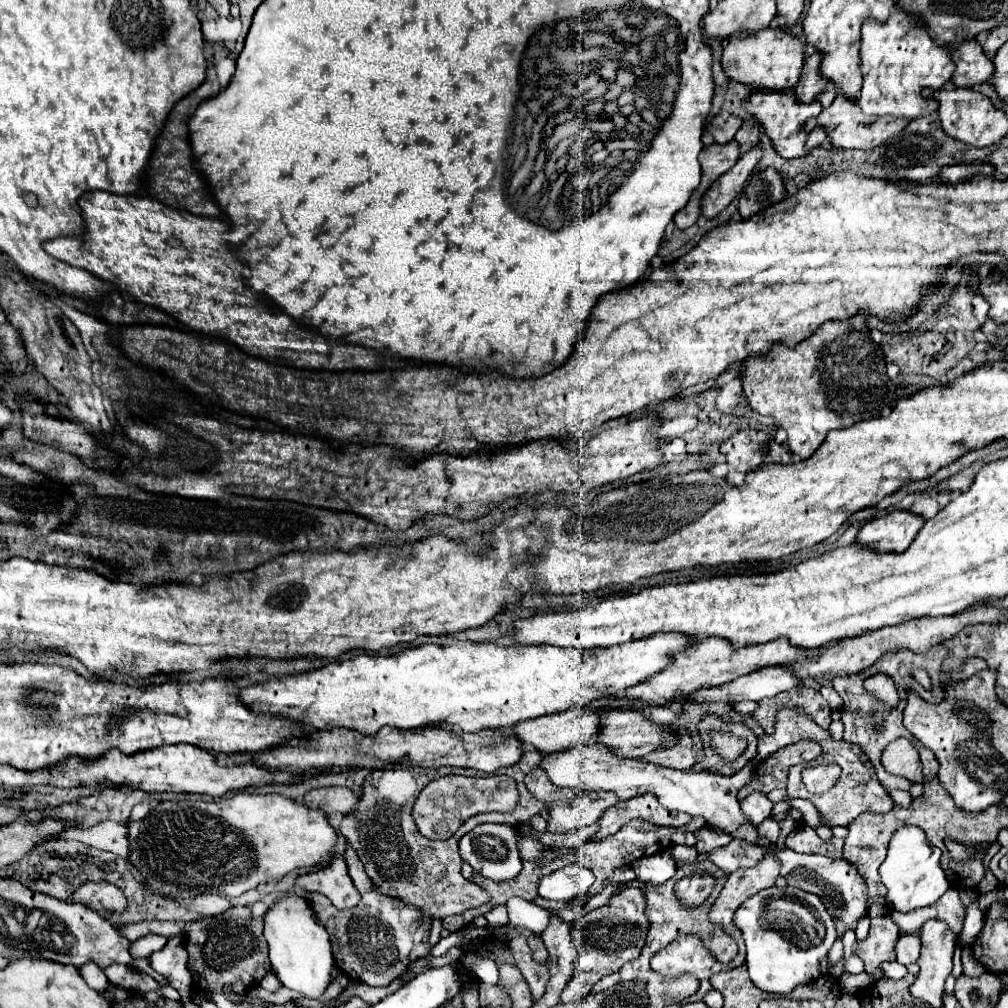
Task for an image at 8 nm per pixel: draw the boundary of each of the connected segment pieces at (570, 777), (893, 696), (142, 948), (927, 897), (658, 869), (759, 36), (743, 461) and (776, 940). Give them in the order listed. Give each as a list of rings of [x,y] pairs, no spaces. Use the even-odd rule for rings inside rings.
[[[591,743],[585,747],[575,747],[563,753],[551,753],[543,759],[541,767],[547,771],[549,781],[557,787],[571,787],[579,791],[589,791],[589,789],[609,789],[615,791],[621,799],[629,799],[635,795],[641,795],[645,791],[653,793],[659,797],[663,807],[683,811],[689,815],[701,815],[707,819],[707,825],[719,827],[721,831],[727,831],[733,839],[745,839],[749,843],[759,843],[767,845],[763,841],[755,827],[747,823],[745,815],[739,809],[737,801],[737,791],[751,779],[755,773],[755,767],[747,763],[741,771],[735,775],[719,775],[719,773],[695,773],[695,771],[679,771],[679,769],[663,769],[661,765],[653,765],[641,759],[629,759],[629,757],[617,757],[613,749],[601,745],[601,743]]]
[[[883,673],[867,677],[865,679],[865,689],[871,691],[877,699],[883,699],[885,703],[889,703],[889,707],[895,707],[897,701],[899,701],[899,695],[897,695],[897,689],[893,685],[893,679],[889,679]]]
[[[145,935],[145,937],[137,939],[131,945],[131,955],[133,955],[133,959],[137,959],[137,957],[147,959],[151,953],[163,949],[165,945],[167,945],[167,937],[163,937],[163,935]]]
[[[901,827],[893,835],[879,875],[887,887],[885,901],[895,911],[913,911],[917,907],[927,907],[929,903],[935,903],[947,889],[951,889],[941,867],[941,851],[929,843],[925,831],[919,827]]]
[[[661,851],[661,853],[655,853],[651,857],[641,857],[641,859],[633,861],[631,869],[635,871],[637,881],[651,883],[651,885],[661,885],[675,875],[677,865],[667,851]]]
[[[761,29],[757,33],[733,33],[723,49],[723,69],[729,79],[753,85],[757,89],[787,91],[793,89],[801,77],[801,65],[805,63],[805,43],[783,29]]]
[[[743,429],[731,435],[721,445],[721,451],[727,455],[727,463],[729,463],[729,473],[727,473],[729,485],[741,485],[743,475],[757,469],[763,463],[771,463],[771,459],[773,463],[792,462],[792,453],[783,445],[777,444],[771,433],[755,431],[755,429]],[[765,449],[768,451],[763,455]]]
[[[763,889],[761,893],[745,899],[733,921],[743,931],[751,981],[761,991],[783,997],[795,987],[823,975],[821,959],[827,957],[837,939],[833,919],[821,899],[801,889],[793,891],[791,895],[775,897],[771,897],[771,889]]]

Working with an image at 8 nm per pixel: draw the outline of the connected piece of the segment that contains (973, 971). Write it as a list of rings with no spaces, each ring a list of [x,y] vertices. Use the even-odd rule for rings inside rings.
[[[969,947],[963,949],[961,961],[963,961],[963,973],[969,975],[969,977],[979,977],[981,973],[985,973],[985,967],[981,967],[981,963],[973,959],[973,953],[971,953]]]

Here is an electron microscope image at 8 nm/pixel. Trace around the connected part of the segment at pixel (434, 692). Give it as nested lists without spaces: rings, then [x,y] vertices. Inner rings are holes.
[[[655,633],[641,641],[587,651],[555,645],[499,645],[479,641],[453,641],[451,645],[425,643],[391,657],[357,655],[349,661],[329,663],[323,669],[245,687],[241,701],[255,711],[291,717],[299,723],[305,721],[305,725],[315,729],[349,727],[363,735],[375,735],[385,725],[397,729],[419,729],[435,723],[449,723],[459,725],[463,731],[481,731],[489,727],[517,725],[525,719],[561,713],[569,707],[585,707],[597,699],[621,695],[625,689],[665,669],[665,665],[673,661],[673,653],[681,653],[681,649],[689,649],[689,645],[695,643],[697,641],[693,641],[693,637],[681,637],[681,633]]]

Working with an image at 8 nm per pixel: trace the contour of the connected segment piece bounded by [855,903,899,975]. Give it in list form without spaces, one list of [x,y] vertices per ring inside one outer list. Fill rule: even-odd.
[[[873,903],[869,907],[869,937],[861,943],[855,943],[855,953],[863,959],[865,971],[871,975],[879,975],[879,963],[895,959],[893,949],[899,939],[899,929],[889,913],[891,909],[885,903]]]

